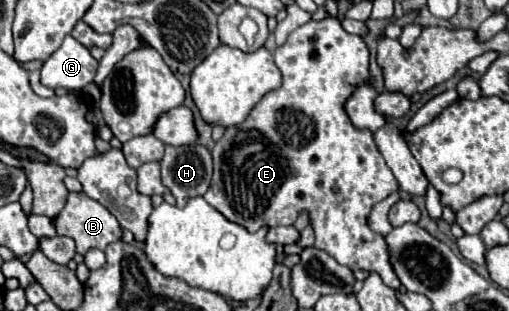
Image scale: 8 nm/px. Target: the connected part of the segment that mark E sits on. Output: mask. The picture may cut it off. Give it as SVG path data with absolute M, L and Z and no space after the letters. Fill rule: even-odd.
M337 18L307 22L293 30L283 46L277 46L275 64L283 74L283 84L277 90L267 92L251 110L249 118L239 126L229 126L215 144L213 180L205 192L205 200L227 220L245 226L249 232L255 232L265 224L291 226L297 214L307 210L315 230L315 248L325 250L351 270L377 272L387 286L399 288L401 282L389 264L385 238L367 226L371 208L391 192L397 192L399 184L379 154L373 132L357 130L345 114L345 102L369 76L369 50L365 42L361 36L345 32Z

